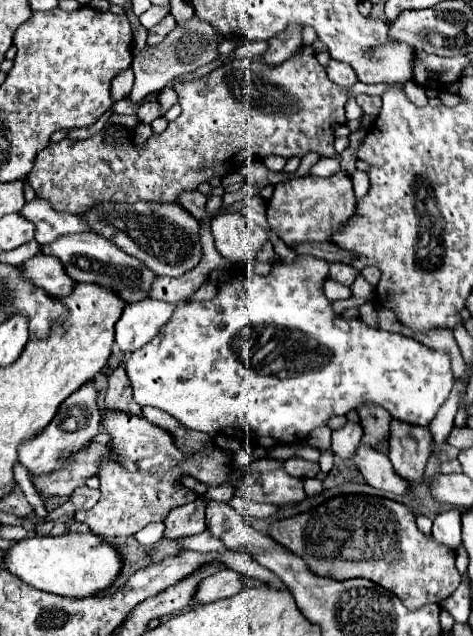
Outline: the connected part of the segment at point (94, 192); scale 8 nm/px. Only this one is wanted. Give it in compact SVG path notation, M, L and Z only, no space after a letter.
M304 45L282 65L266 65L264 61L256 59L234 59L192 83L178 83L174 91L180 97L182 115L176 121L168 123L162 135L152 135L142 149L132 141L110 147L104 143L104 131L86 141L62 139L58 143L50 143L38 153L34 167L28 173L30 187L38 197L46 201L50 199L52 209L72 215L88 211L98 201L174 203L182 191L194 191L200 183L210 181L212 177L226 177L236 173L246 161L252 159L264 159L268 155L290 159L304 157L310 151L318 153L320 157L334 157L334 133L338 125L346 123L346 91L326 77L326 71L314 57L314 49L310 45Z

